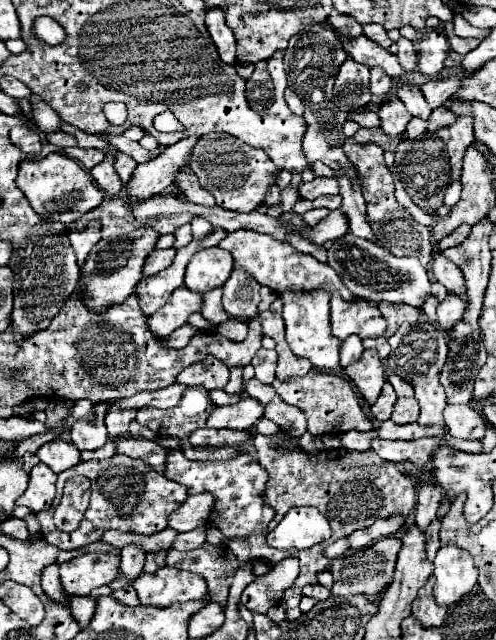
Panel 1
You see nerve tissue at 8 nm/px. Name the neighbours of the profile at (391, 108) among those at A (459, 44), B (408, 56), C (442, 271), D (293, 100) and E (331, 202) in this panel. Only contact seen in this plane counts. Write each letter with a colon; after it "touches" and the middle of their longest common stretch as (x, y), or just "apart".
A: apart
B: apart
C: apart
D: apart
E: apart

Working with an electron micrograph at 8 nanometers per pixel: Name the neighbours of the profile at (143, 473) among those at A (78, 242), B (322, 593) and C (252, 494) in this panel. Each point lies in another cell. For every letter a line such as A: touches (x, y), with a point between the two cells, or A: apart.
A: apart
B: apart
C: touches (178, 482)

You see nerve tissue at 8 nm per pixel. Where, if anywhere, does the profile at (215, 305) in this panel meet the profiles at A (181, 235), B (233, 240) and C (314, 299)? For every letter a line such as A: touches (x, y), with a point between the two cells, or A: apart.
A: apart
B: apart
C: apart

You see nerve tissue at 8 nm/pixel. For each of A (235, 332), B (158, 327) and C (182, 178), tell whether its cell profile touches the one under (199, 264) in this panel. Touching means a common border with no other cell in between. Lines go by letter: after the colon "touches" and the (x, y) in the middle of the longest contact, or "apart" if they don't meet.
A: apart
B: touches (192, 290)
C: apart

